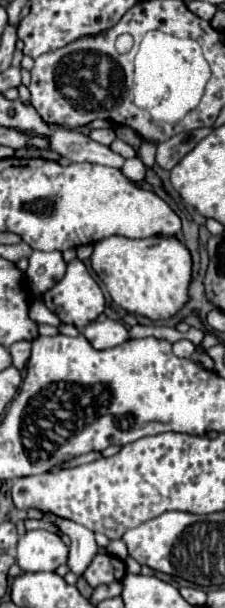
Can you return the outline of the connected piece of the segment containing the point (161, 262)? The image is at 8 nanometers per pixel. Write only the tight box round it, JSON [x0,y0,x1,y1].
[91,237,191,321]

